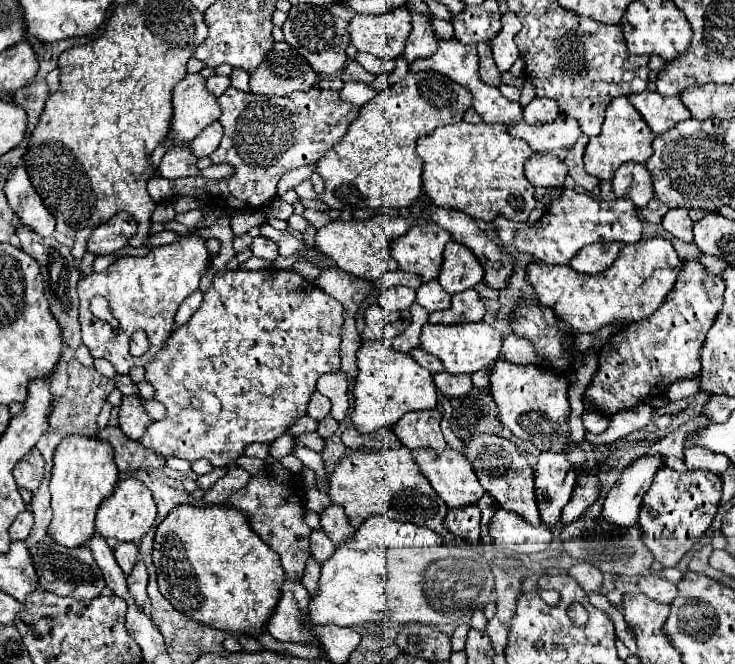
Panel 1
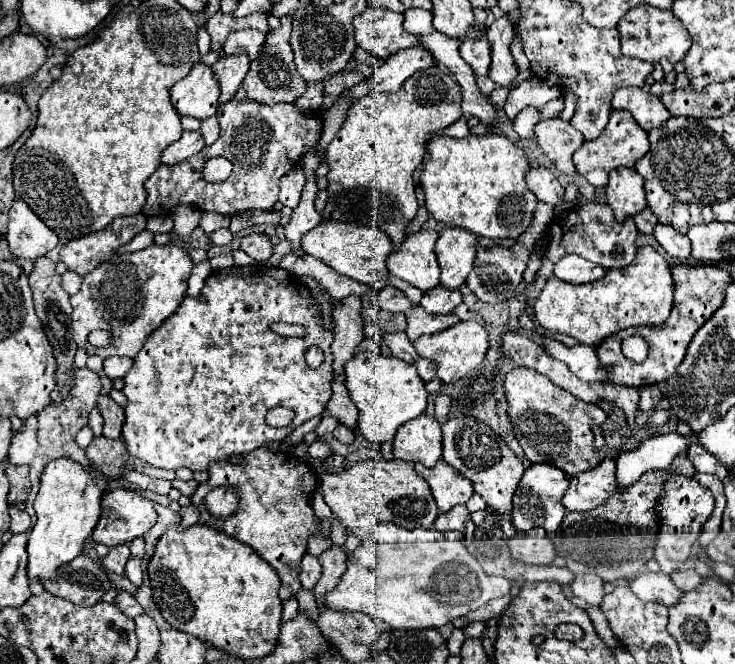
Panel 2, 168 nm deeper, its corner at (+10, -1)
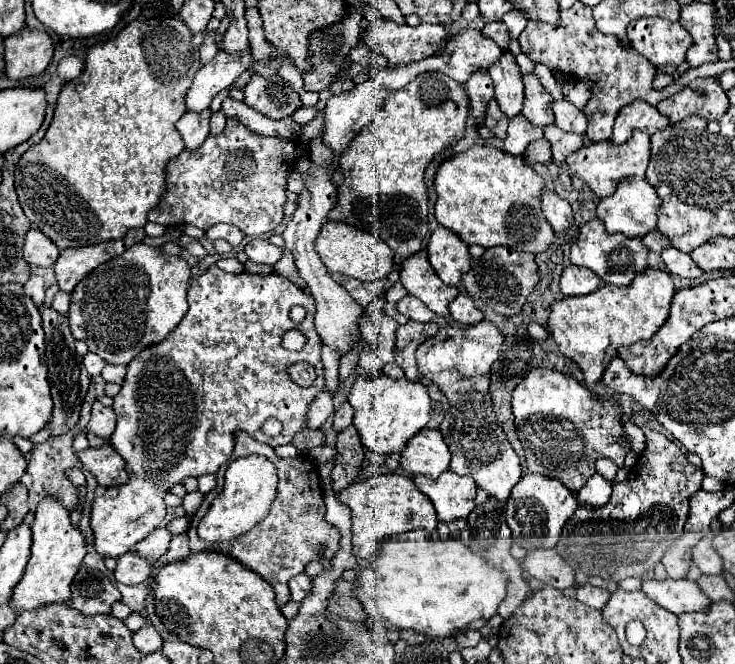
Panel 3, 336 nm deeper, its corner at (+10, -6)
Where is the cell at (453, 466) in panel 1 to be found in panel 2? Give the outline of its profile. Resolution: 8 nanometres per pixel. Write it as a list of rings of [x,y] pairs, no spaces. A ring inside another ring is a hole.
[[[437,461],[437,465],[433,469],[421,467],[419,471],[421,471],[423,479],[429,483],[439,511],[449,511],[457,503],[467,503],[473,495],[471,481],[461,477],[461,473],[457,473],[445,461]]]

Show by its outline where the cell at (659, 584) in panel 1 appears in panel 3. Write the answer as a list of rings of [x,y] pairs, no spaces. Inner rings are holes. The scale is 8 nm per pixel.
[[[645,580],[643,590],[649,598],[653,598],[659,606],[673,614],[685,612],[707,612],[711,600],[701,592],[695,580]]]

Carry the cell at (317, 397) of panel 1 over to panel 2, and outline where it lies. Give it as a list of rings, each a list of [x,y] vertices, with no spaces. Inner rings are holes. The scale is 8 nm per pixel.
[[[339,375],[337,379],[333,379],[333,395],[327,403],[327,407],[323,409],[321,415],[333,415],[337,417],[341,423],[345,423],[347,427],[355,429],[357,423],[357,407],[353,405],[349,391],[343,383],[343,375]]]

